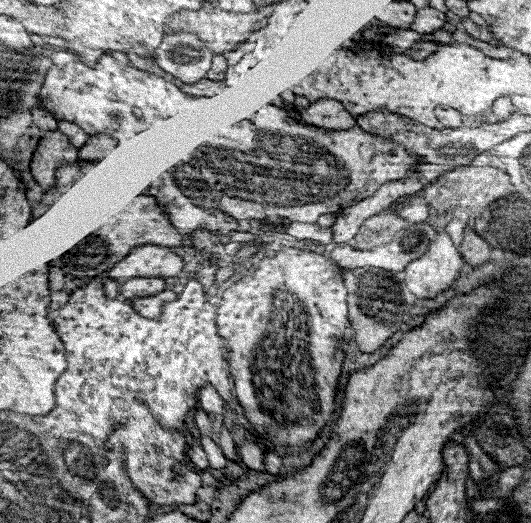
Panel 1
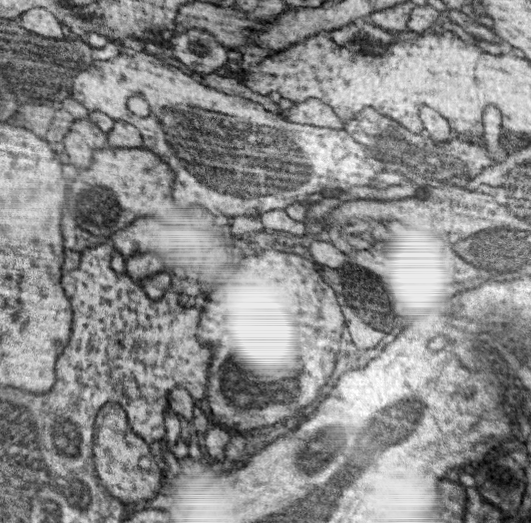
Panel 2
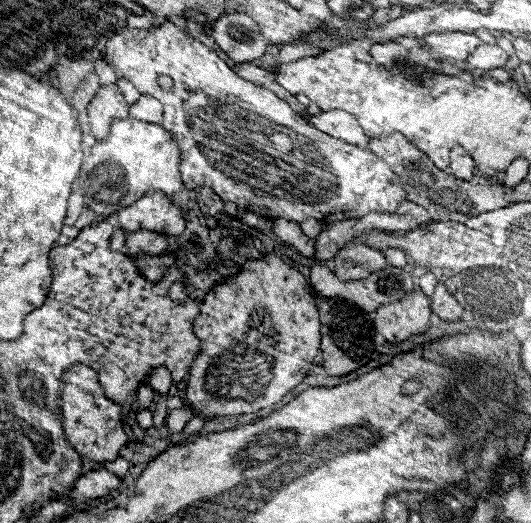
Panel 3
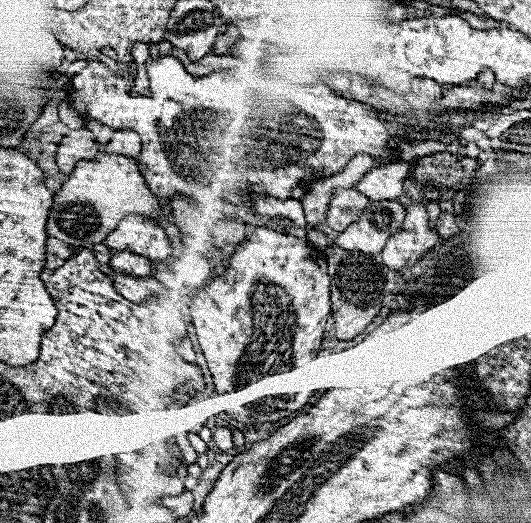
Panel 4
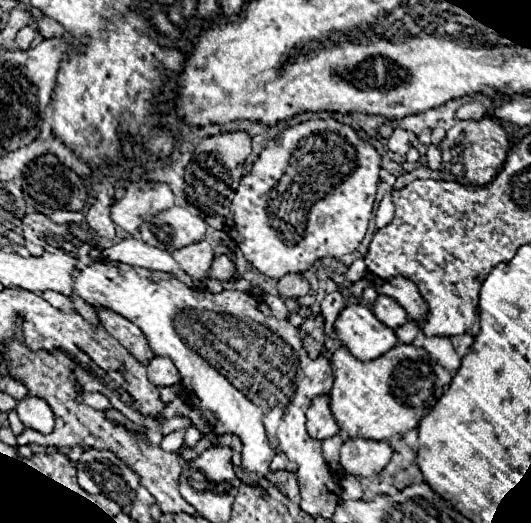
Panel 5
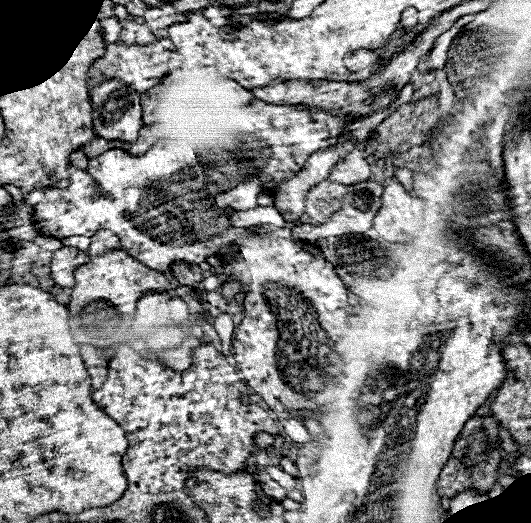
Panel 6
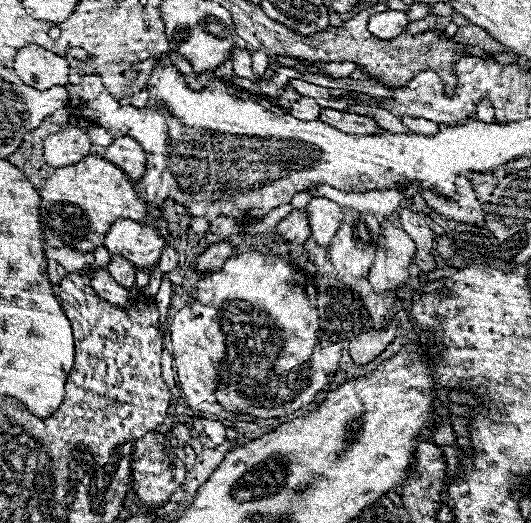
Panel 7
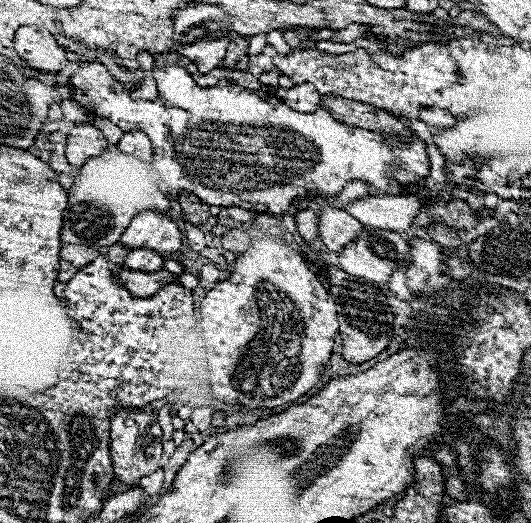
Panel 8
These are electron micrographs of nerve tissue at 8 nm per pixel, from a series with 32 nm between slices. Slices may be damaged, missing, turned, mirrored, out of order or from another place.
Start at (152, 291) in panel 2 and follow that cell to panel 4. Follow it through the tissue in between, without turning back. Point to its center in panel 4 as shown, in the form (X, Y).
(133, 289)

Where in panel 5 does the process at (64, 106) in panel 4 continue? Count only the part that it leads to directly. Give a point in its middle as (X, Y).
(351, 489)

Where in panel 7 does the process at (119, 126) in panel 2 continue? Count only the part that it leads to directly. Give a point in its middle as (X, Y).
(123, 151)

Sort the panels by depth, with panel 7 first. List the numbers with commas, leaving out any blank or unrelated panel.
7, 5, 8, 4, 6, 1, 3, 2

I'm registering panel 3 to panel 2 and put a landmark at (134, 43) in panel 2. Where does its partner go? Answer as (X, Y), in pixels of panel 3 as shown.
(175, 17)

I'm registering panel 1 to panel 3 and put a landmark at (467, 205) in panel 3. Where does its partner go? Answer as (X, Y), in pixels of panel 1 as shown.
(470, 147)

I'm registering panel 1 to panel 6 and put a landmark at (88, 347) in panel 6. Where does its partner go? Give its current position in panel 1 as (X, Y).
(58, 273)

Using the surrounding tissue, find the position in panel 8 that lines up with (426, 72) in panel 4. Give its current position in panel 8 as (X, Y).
(439, 100)

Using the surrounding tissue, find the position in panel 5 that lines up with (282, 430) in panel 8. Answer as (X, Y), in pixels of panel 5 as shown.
(331, 92)

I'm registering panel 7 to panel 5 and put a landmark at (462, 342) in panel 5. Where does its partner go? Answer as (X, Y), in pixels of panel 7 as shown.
(58, 274)

